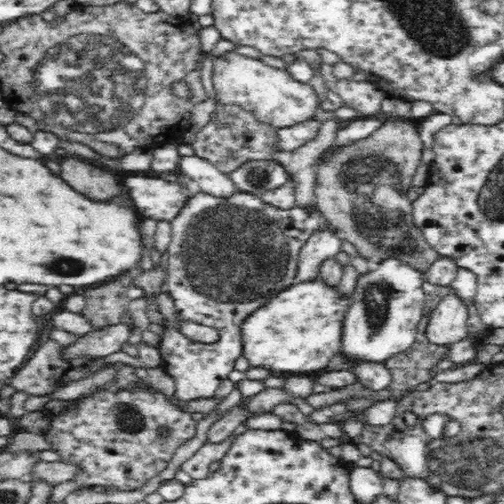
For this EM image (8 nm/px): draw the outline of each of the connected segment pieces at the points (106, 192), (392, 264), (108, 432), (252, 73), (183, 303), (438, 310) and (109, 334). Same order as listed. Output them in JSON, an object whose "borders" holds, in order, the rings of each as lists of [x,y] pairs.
{"borders":[[[[64,156],[60,158],[60,176],[78,192],[86,194],[88,198],[114,198],[114,194],[120,194],[122,186],[118,178],[108,172],[100,170],[88,162],[84,162],[78,156]]],[[[388,258],[376,269],[360,274],[352,292],[353,306],[346,312],[342,332],[341,354],[347,365],[362,362],[384,365],[396,354],[409,349],[414,344],[419,322],[428,306],[429,291],[425,274],[396,258]]],[[[152,387],[138,388],[138,390],[124,390],[124,391],[114,391],[108,389],[95,389],[88,394],[84,395],[83,398],[74,400],[76,401],[76,408],[72,408],[70,412],[62,414],[62,416],[54,416],[54,414],[48,415],[50,428],[43,434],[44,440],[46,442],[52,443],[53,450],[57,451],[60,455],[60,461],[66,463],[74,463],[82,467],[82,472],[74,478],[78,484],[84,486],[85,488],[90,488],[92,486],[114,486],[118,491],[132,491],[136,488],[140,488],[150,478],[160,474],[168,462],[172,460],[174,452],[180,448],[185,442],[190,440],[195,435],[197,422],[188,414],[187,412],[182,412],[177,406],[174,406],[167,400],[167,397],[160,391],[155,390]]],[[[226,52],[214,62],[213,76],[217,102],[236,104],[254,111],[257,117],[269,122],[276,128],[286,128],[299,122],[310,120],[320,108],[320,99],[316,98],[316,90],[310,84],[302,84],[293,80],[289,72],[268,66],[259,59],[253,60],[240,56],[236,52]]],[[[203,192],[193,194],[182,212],[170,221],[172,238],[167,248],[168,276],[164,284],[165,291],[174,300],[180,319],[186,319],[218,329],[216,342],[194,342],[178,332],[177,328],[165,328],[157,347],[166,374],[175,381],[173,396],[182,400],[210,398],[220,388],[222,380],[234,370],[234,364],[244,356],[245,338],[242,337],[242,326],[246,318],[256,310],[264,307],[270,300],[285,288],[297,282],[299,254],[307,238],[324,224],[322,215],[311,214],[295,206],[281,209],[265,203],[251,193],[239,192],[230,198],[218,198]]],[[[453,293],[437,299],[431,306],[429,320],[426,322],[426,338],[436,346],[456,344],[468,338],[468,306]]],[[[124,322],[90,331],[78,337],[73,344],[66,346],[64,355],[66,359],[73,359],[80,355],[99,358],[108,354],[120,354],[122,346],[128,342],[132,332],[134,332],[132,326]]]]}

